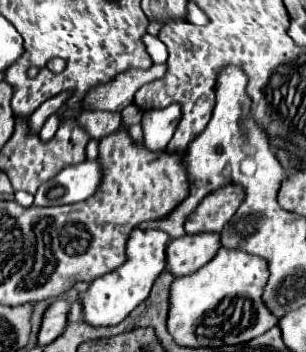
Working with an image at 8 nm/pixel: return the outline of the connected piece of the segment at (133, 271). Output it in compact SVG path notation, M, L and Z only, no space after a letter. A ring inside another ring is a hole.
M134 229L130 233L126 249L128 261L120 269L94 279L90 289L86 293L80 293L80 301L84 305L84 321L92 327L108 327L122 323L130 315L130 311L134 311L150 295L156 277L166 269L168 239L170 237L160 229Z

